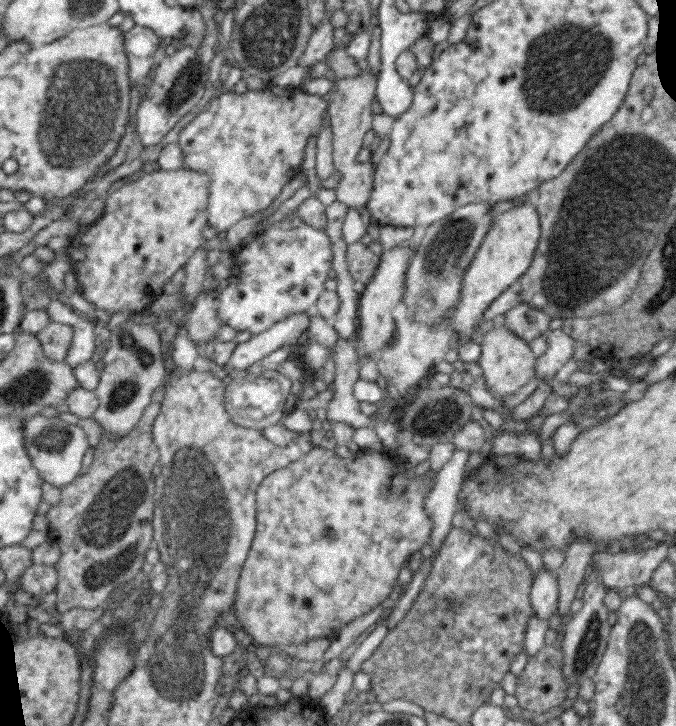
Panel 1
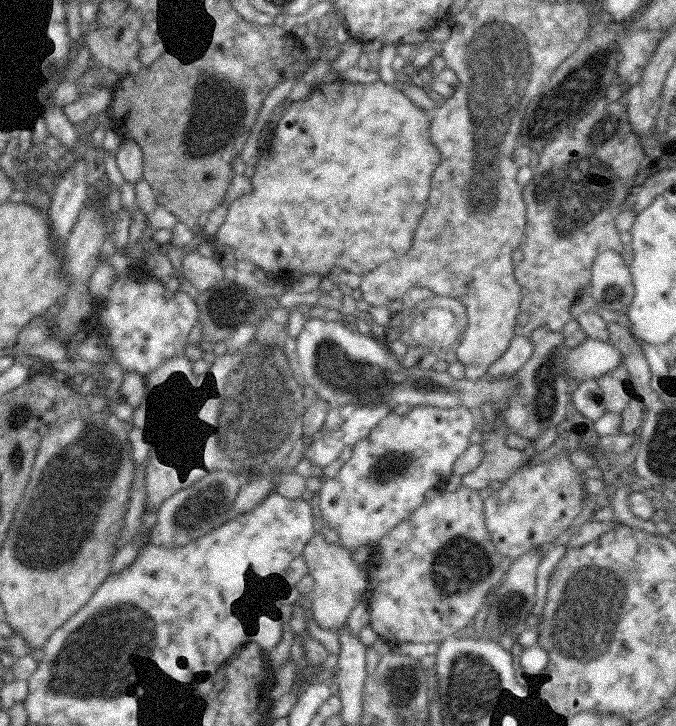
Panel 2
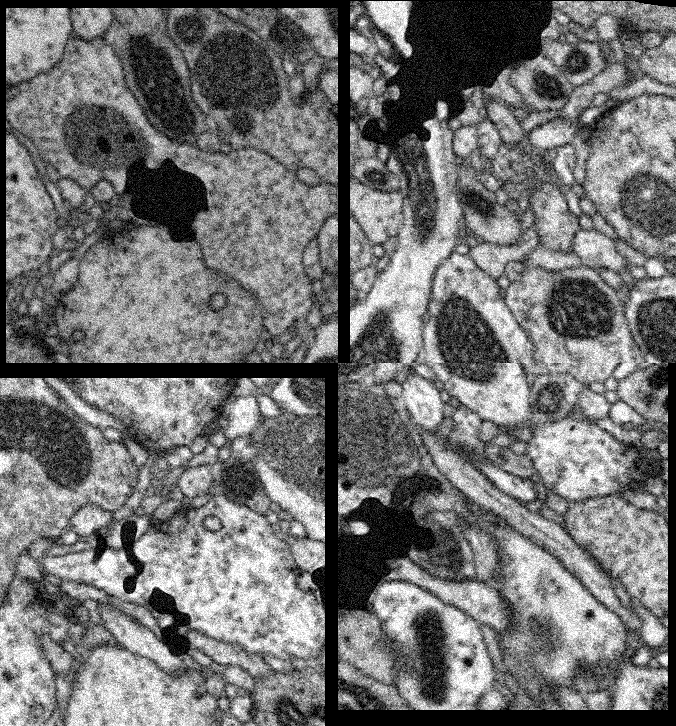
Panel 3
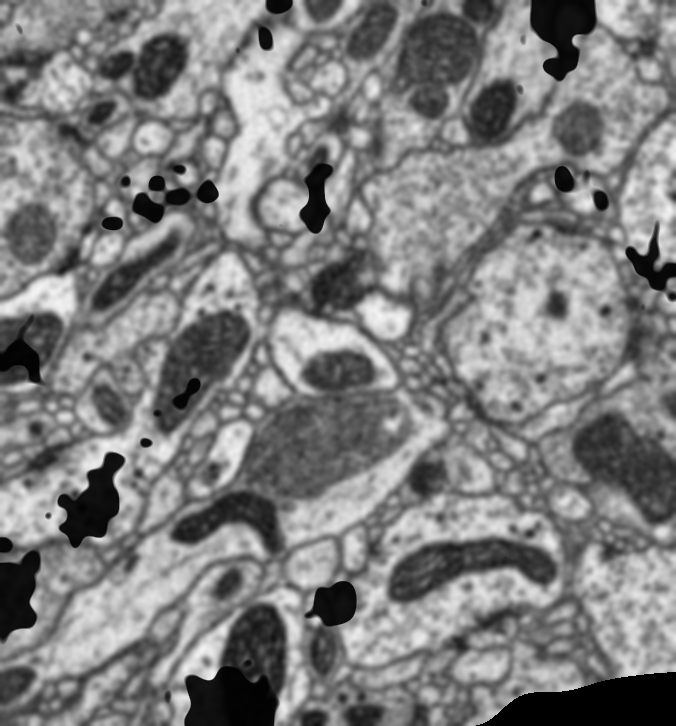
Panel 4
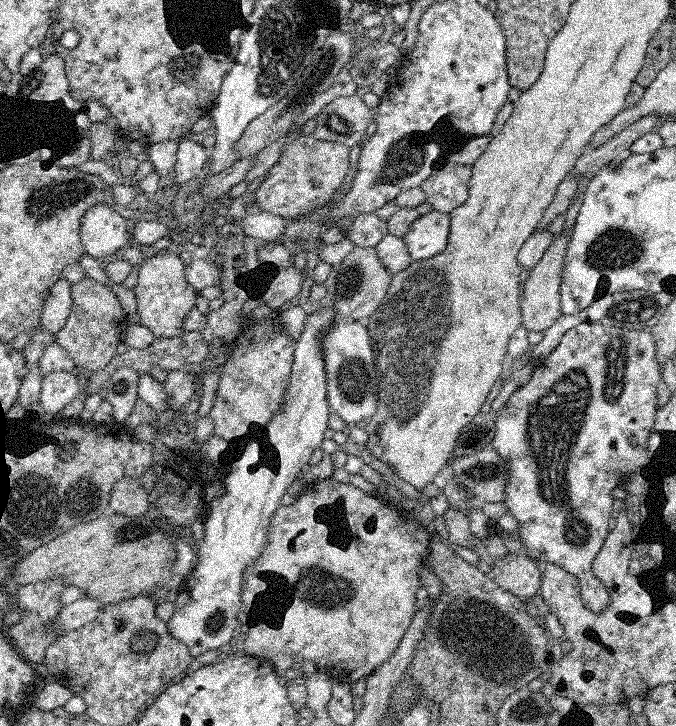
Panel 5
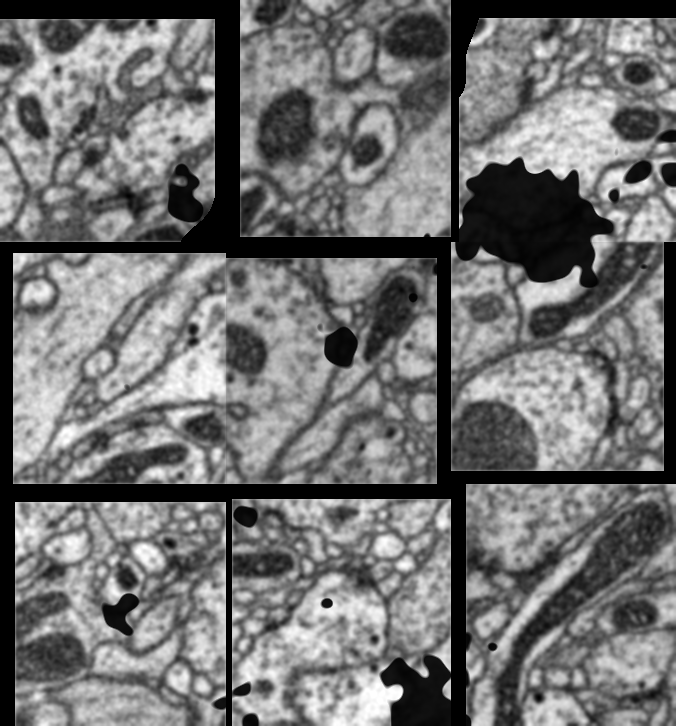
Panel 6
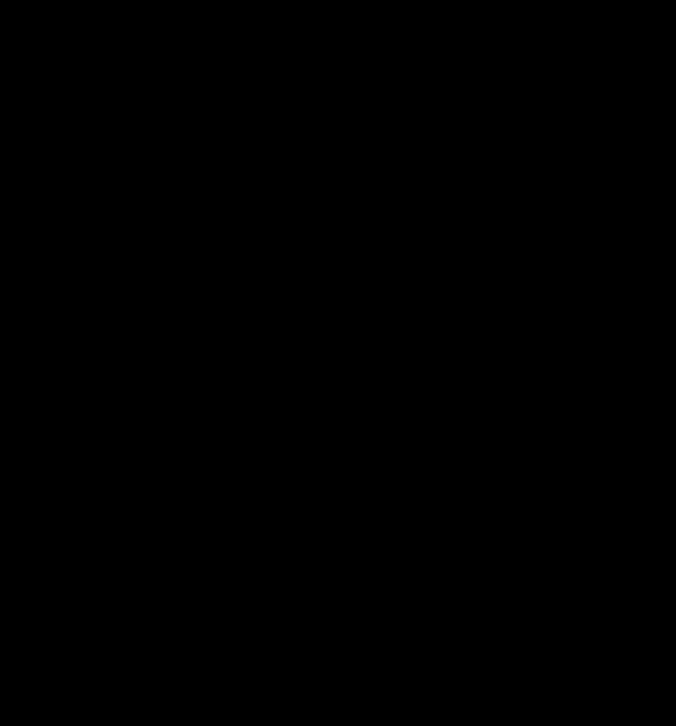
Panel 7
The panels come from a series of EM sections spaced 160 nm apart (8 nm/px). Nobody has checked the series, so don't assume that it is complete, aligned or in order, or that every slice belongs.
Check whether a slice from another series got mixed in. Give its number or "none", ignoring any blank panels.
none

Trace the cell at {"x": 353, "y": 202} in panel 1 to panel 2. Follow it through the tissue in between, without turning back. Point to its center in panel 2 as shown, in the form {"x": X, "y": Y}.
{"x": 340, "y": 585}

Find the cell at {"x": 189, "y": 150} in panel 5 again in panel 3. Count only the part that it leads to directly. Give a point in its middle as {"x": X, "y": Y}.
{"x": 596, "y": 250}

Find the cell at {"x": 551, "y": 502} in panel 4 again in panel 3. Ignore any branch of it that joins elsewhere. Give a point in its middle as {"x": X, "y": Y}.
{"x": 90, "y": 521}

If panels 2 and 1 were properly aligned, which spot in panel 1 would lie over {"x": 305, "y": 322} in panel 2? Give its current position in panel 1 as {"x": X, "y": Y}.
{"x": 372, "y": 403}

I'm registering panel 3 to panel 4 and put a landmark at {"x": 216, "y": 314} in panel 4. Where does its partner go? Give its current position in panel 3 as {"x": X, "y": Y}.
{"x": 468, "y": 310}

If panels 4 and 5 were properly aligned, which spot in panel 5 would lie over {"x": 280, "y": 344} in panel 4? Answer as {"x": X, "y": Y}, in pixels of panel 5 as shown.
{"x": 312, "y": 309}

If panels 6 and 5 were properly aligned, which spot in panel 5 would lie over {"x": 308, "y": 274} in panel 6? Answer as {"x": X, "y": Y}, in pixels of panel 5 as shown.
{"x": 372, "y": 497}

